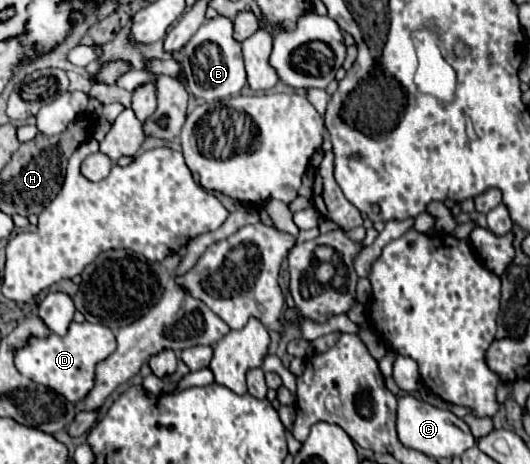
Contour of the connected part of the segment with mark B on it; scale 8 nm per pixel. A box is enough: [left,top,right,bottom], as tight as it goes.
[181,16,247,102]

